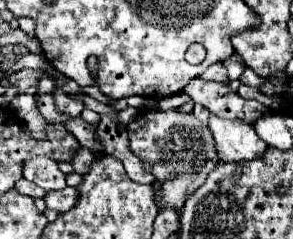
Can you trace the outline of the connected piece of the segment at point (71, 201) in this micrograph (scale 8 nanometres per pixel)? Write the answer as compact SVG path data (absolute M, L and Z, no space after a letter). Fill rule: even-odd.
M66 187L62 191L48 193L46 195L46 205L48 205L48 209L56 210L58 213L66 213L76 205L78 197L80 197L80 193L78 193L76 187Z

